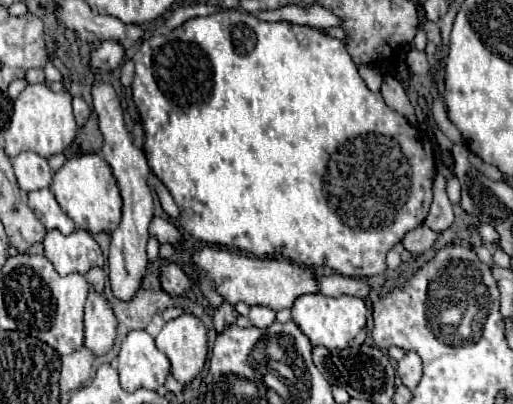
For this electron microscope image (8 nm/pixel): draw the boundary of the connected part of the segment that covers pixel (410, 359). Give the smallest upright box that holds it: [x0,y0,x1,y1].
[397,352,421,388]

